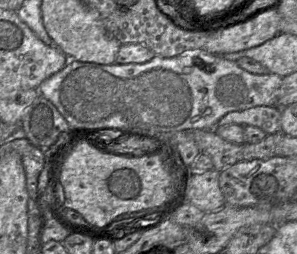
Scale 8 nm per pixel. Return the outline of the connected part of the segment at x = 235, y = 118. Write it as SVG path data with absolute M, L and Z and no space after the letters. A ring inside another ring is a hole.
M256 106L243 111L229 112L218 121L217 126L252 125L262 129L267 135L281 133L281 109L277 106Z

